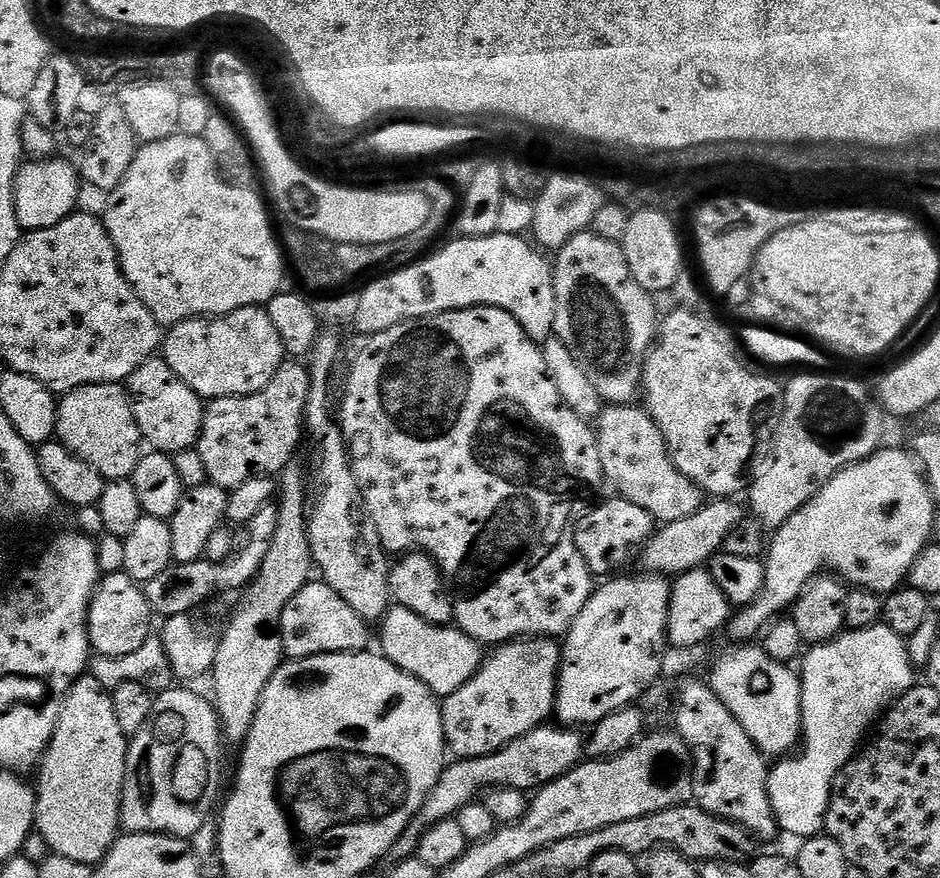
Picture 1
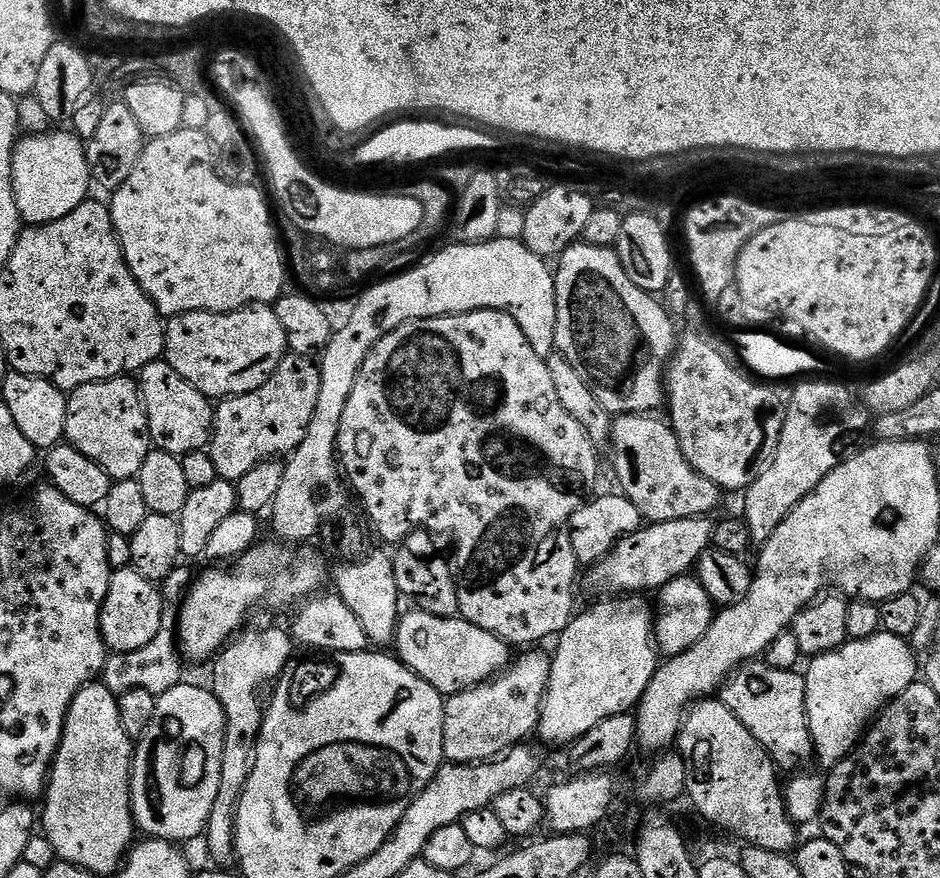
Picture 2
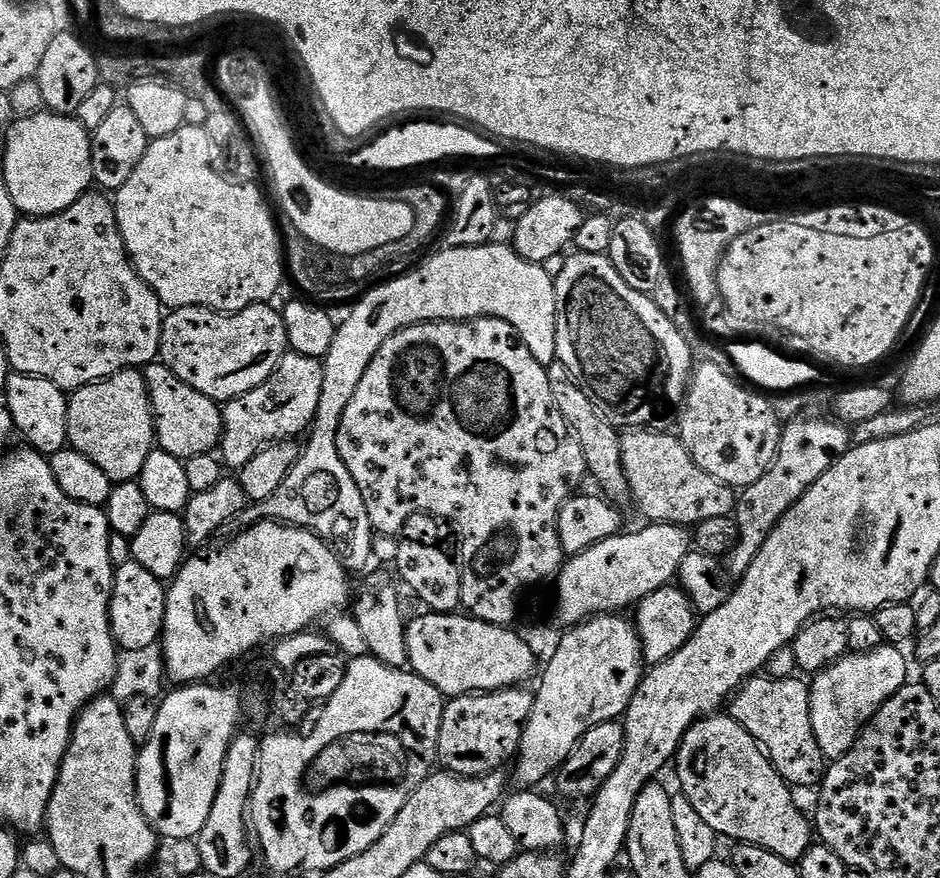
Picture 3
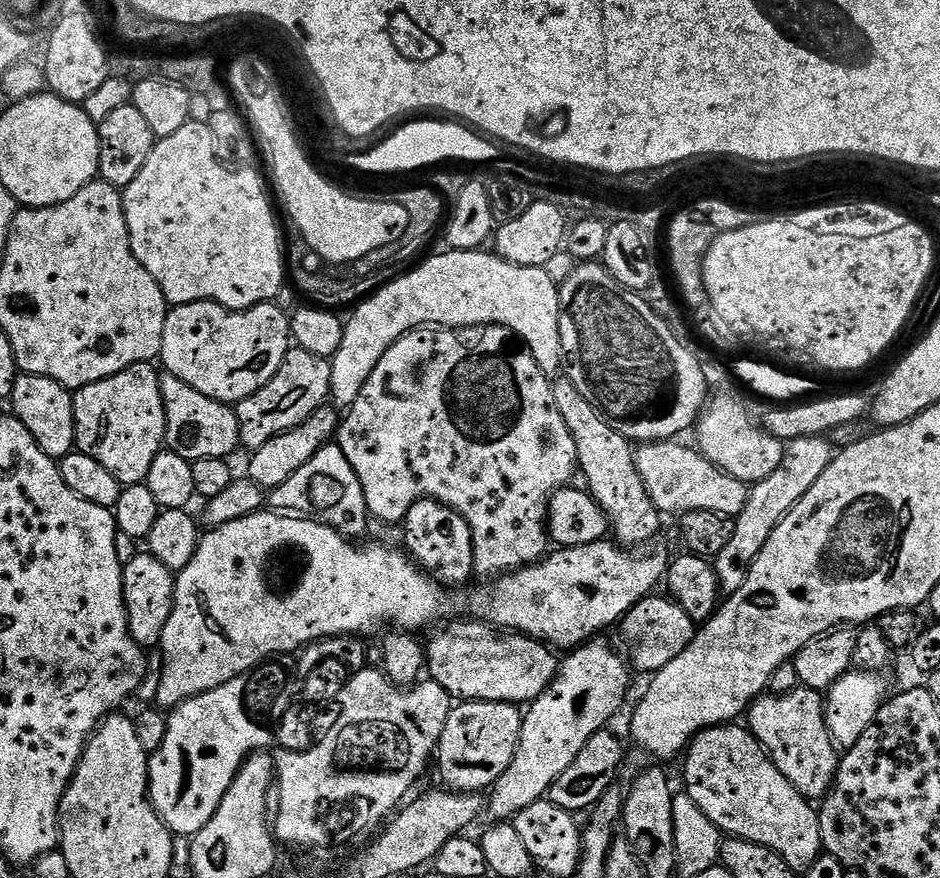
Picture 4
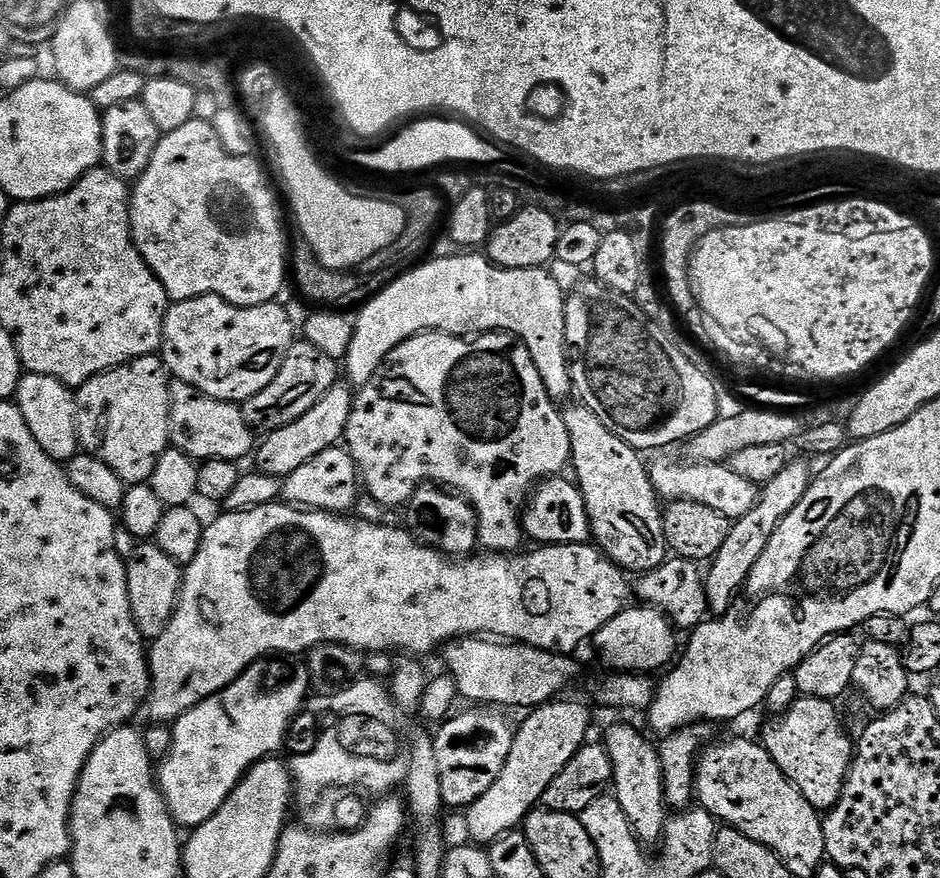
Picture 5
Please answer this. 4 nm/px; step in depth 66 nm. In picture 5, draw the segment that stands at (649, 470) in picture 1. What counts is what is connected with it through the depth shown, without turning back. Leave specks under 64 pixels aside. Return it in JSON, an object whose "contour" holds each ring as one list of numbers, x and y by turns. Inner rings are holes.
{"contour":[[660,460,650,468,652,485,661,501,671,502,685,500,686,502,702,502,702,506,710,506,710,510,718,510,718,514,726,514,726,518,735,522,742,518,742,514,750,514,754,506,760,501,760,488,747,478,742,478,727,463,702,464,687,462,681,468]]}

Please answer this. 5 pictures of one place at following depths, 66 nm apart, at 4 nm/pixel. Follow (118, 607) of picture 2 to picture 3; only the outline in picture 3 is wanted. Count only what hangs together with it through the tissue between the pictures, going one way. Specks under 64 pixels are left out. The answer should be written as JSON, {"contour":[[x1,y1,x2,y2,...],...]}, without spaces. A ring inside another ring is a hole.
{"contour":[[130,559,116,568,116,581,112,584,112,631,119,647,138,650,157,643,164,635,168,588,146,566]]}

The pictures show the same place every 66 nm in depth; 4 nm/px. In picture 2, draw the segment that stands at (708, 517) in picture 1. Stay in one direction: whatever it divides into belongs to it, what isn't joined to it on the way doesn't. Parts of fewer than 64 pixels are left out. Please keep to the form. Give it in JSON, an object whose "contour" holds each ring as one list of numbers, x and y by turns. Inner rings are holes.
{"contour":[[699,516,698,518,682,518,678,522,662,522,641,526,634,534,622,538,598,563,591,565,588,584,600,594,649,594,666,587,670,581,679,576,687,576,700,563,700,556,705,550,712,547,711,519]]}

